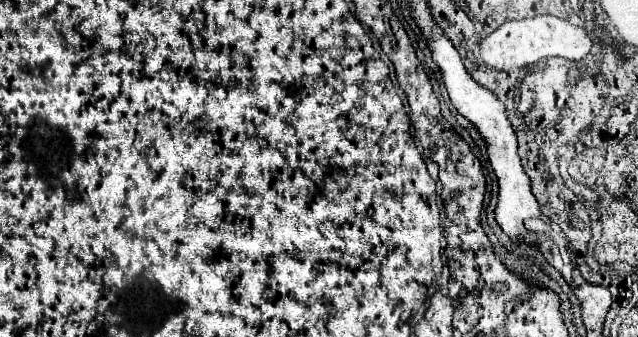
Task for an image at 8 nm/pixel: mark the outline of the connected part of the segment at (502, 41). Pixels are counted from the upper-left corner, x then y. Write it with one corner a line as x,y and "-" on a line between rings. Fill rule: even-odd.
534,16
526,20
508,20
504,22
498,30
488,34
480,44
478,44
478,56
484,64
496,68
496,70
512,70
512,68
522,68
528,64
534,64
544,58
552,56
562,56
568,60
582,60
588,56
592,50
592,38
582,26
574,26
568,20
562,20
558,16

